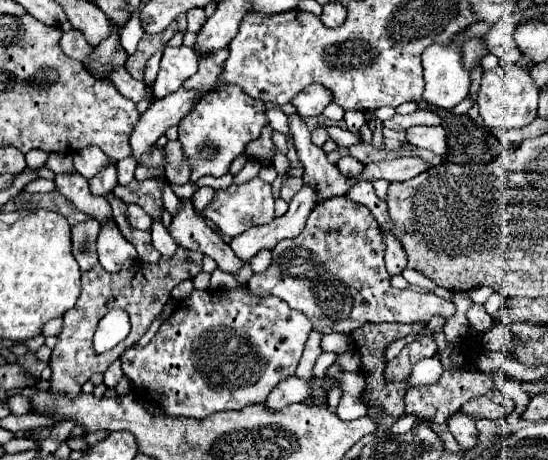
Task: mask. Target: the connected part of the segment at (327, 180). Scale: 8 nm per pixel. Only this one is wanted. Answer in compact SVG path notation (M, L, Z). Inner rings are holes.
M298 113L288 115L288 123L298 151L298 159L304 165L304 183L316 185L318 201L344 195L356 181L340 175L336 165L326 161L326 153L322 151L322 147L310 141L310 129L304 123L304 117L300 117Z

